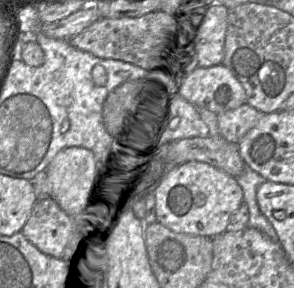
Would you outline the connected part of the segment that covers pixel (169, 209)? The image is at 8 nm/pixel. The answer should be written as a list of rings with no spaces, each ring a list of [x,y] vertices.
[[[188,161],[176,166],[155,189],[157,221],[178,233],[214,237],[230,228],[230,217],[243,203],[243,190],[236,178],[206,162]]]

